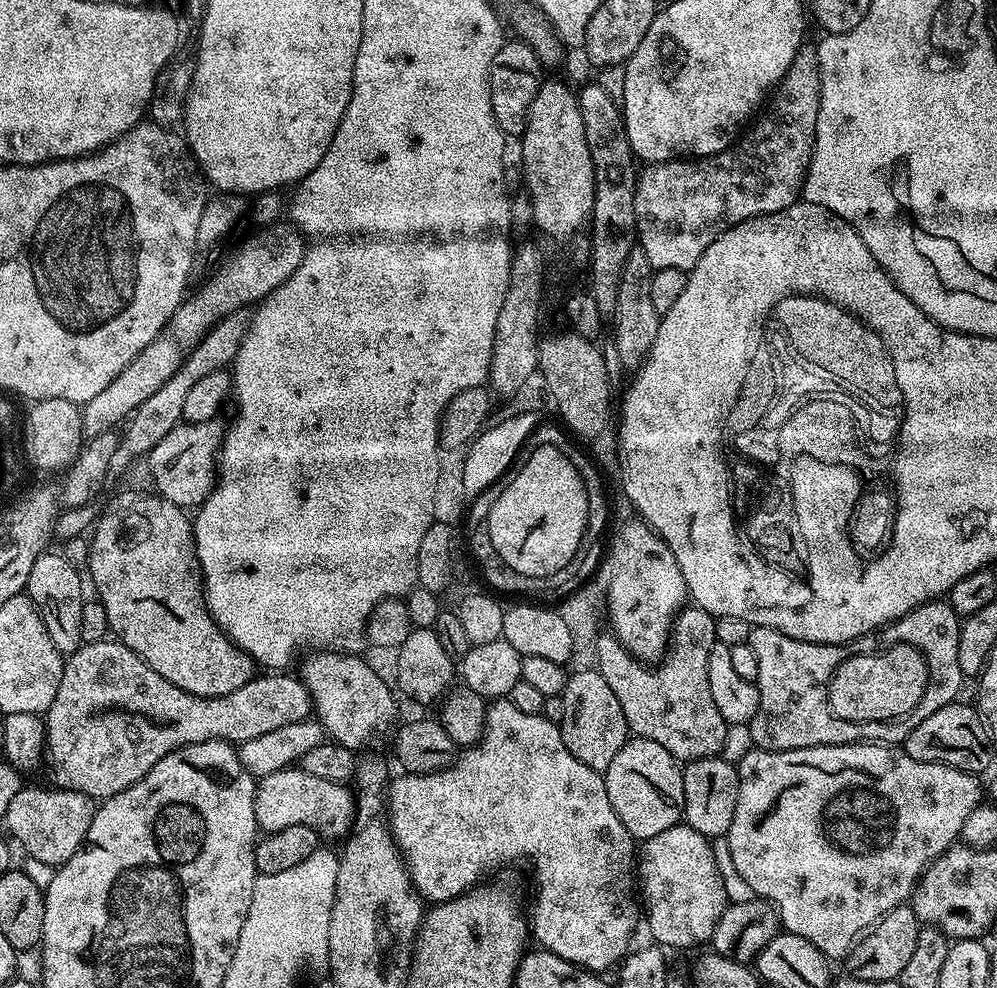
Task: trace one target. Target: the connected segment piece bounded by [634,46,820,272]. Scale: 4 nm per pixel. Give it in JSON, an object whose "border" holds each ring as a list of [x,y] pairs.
{"border":[[[804,46],[794,58],[788,73],[771,93],[770,103],[763,109],[764,117],[762,112],[759,119],[737,139],[731,148],[713,156],[681,158],[647,165],[639,173],[636,182],[634,214],[638,246],[643,249],[653,270],[673,267],[688,272],[696,265],[698,258],[702,258],[706,246],[710,246],[710,242],[718,238],[718,234],[755,216],[774,214],[797,203],[802,196],[804,175],[808,173],[814,150],[819,105],[820,67],[816,50],[815,47]]]}

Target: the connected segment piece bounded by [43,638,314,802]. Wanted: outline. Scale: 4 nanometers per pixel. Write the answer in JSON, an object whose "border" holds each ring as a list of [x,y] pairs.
{"border":[[[115,638],[99,640],[93,644],[81,643],[79,650],[65,659],[58,694],[54,694],[54,702],[49,706],[46,713],[46,743],[43,755],[46,757],[46,763],[48,762],[48,772],[52,775],[51,783],[57,788],[81,792],[91,796],[97,802],[103,802],[144,779],[144,775],[162,758],[166,758],[166,754],[170,754],[179,748],[185,748],[187,744],[197,744],[203,740],[227,740],[233,745],[239,746],[245,744],[250,738],[259,738],[261,734],[270,734],[270,730],[279,730],[282,726],[290,726],[294,722],[309,719],[314,711],[308,687],[303,679],[296,677],[295,680],[294,677],[288,675],[292,674],[256,674],[253,675],[250,682],[246,682],[246,686],[238,686],[238,690],[234,690],[230,694],[205,698],[195,696],[178,686],[174,686],[174,682],[166,682],[166,678],[162,678],[162,674],[150,670],[150,666],[145,660],[138,658],[138,654],[131,652],[125,644],[120,643]]]}

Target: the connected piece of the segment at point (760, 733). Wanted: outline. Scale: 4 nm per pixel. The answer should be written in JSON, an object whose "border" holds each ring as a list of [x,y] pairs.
{"border":[[[937,598],[920,604],[914,610],[907,612],[905,616],[899,616],[891,624],[883,629],[888,642],[912,644],[919,650],[924,659],[928,661],[930,679],[926,686],[926,694],[922,694],[922,702],[914,706],[909,716],[899,716],[897,720],[879,720],[869,724],[855,724],[849,720],[840,720],[828,708],[828,683],[836,673],[836,668],[850,655],[849,645],[846,644],[815,644],[814,642],[802,642],[798,638],[790,638],[773,628],[753,627],[746,643],[747,650],[752,651],[756,659],[756,676],[754,683],[760,695],[758,714],[750,722],[752,728],[752,740],[757,749],[766,752],[785,752],[786,750],[798,750],[799,748],[815,748],[827,744],[859,744],[861,742],[879,742],[889,746],[903,745],[906,738],[910,738],[910,730],[918,726],[930,714],[942,710],[942,706],[953,703],[960,692],[960,687],[966,684],[966,677],[962,674],[962,666],[958,666],[958,634],[960,633],[961,617],[943,599]]]}

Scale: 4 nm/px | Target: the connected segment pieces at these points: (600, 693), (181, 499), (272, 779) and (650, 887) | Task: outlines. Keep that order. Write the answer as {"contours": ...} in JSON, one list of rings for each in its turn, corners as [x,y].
{"contours":[[[[595,670],[576,672],[564,682],[563,698],[565,709],[562,722],[559,724],[562,742],[566,742],[566,750],[578,758],[578,762],[586,762],[590,770],[603,773],[614,762],[614,754],[622,750],[622,746],[630,738],[630,729],[626,722],[626,714],[622,714],[622,706],[614,690]]],[[[219,419],[198,422],[197,424],[181,422],[176,425],[176,428],[170,430],[154,446],[152,452],[147,455],[146,464],[148,464],[148,472],[152,475],[153,482],[156,483],[155,491],[163,496],[164,499],[174,502],[179,508],[196,510],[203,504],[204,499],[212,493],[212,485],[216,483],[218,453],[222,447],[222,428],[220,432],[220,423]]],[[[300,766],[283,768],[274,774],[266,774],[259,777],[254,798],[254,814],[257,825],[265,833],[286,830],[286,826],[310,826],[316,831],[317,837],[340,836],[347,837],[354,819],[354,796],[351,791],[341,783],[326,781],[324,778],[316,778],[313,774],[304,772]]],[[[679,824],[674,827],[670,827],[669,830],[664,830],[661,834],[656,834],[654,838],[646,840],[640,848],[638,854],[638,874],[640,874],[644,880],[644,900],[642,896],[642,904],[646,906],[646,916],[648,918],[648,928],[651,936],[660,944],[668,946],[670,948],[690,948],[697,944],[697,942],[707,943],[713,934],[713,930],[716,928],[717,919],[724,912],[727,907],[728,899],[725,894],[725,888],[722,886],[721,876],[717,872],[717,866],[714,862],[712,847],[709,839],[698,834],[692,827],[687,824]]]]}

